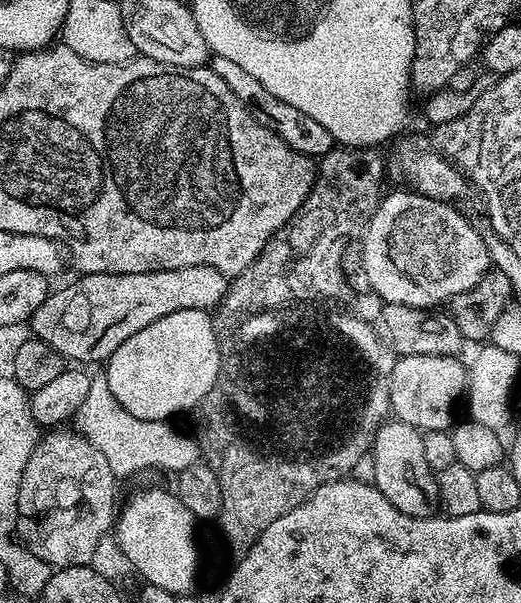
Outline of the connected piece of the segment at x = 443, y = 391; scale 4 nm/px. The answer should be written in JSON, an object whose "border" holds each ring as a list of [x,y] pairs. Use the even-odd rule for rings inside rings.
{"border":[[[402,355],[396,360],[391,369],[391,385],[389,386],[389,406],[392,414],[396,418],[402,419],[407,425],[416,427],[418,431],[424,433],[427,431],[449,431],[454,426],[455,418],[453,419],[453,410],[457,407],[457,398],[464,396],[467,391],[467,367],[460,358],[451,355]]]}

